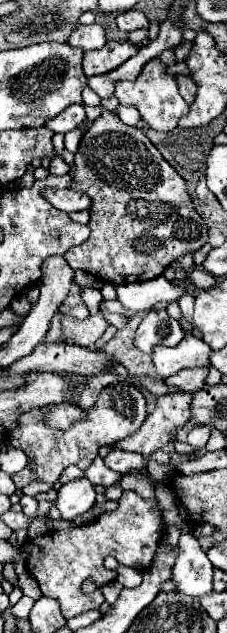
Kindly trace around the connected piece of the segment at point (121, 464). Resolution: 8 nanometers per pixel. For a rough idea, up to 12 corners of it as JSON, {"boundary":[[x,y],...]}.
{"boundary":[[112,448],[106,466],[126,474],[144,468],[146,458],[134,452]]}

